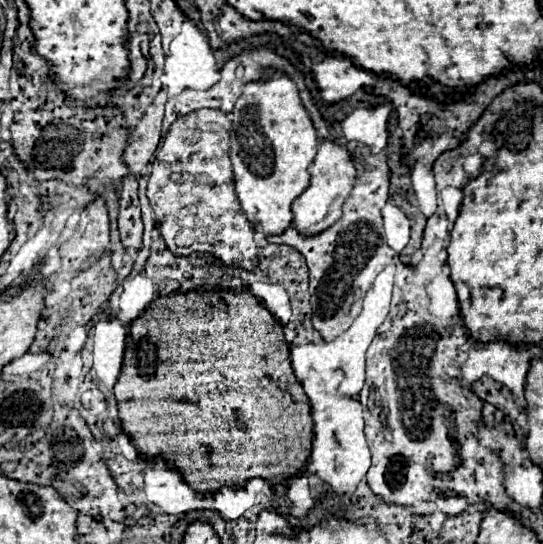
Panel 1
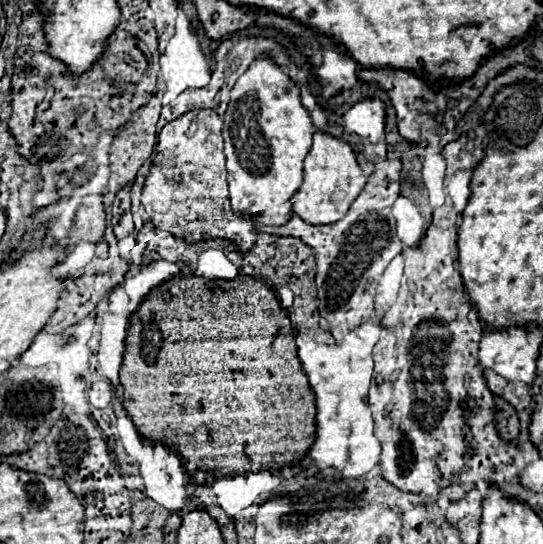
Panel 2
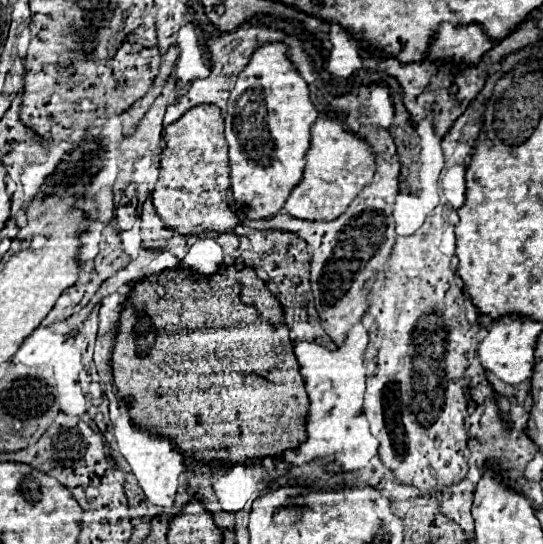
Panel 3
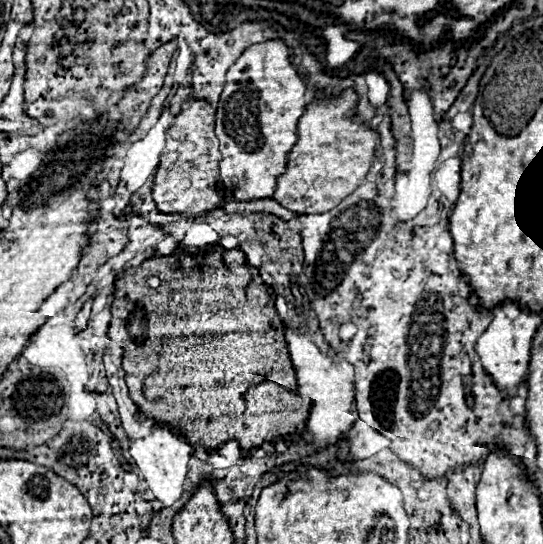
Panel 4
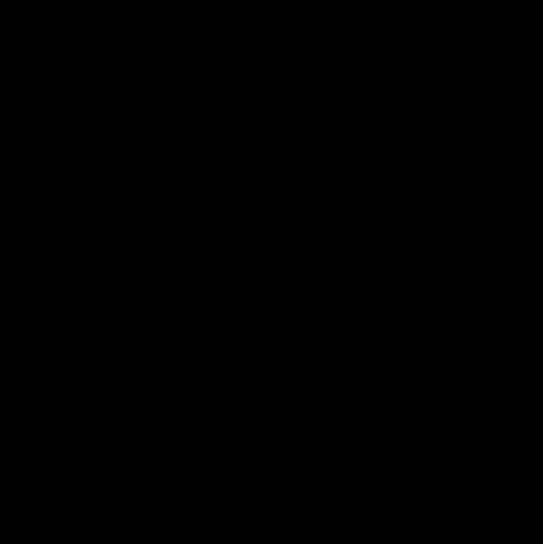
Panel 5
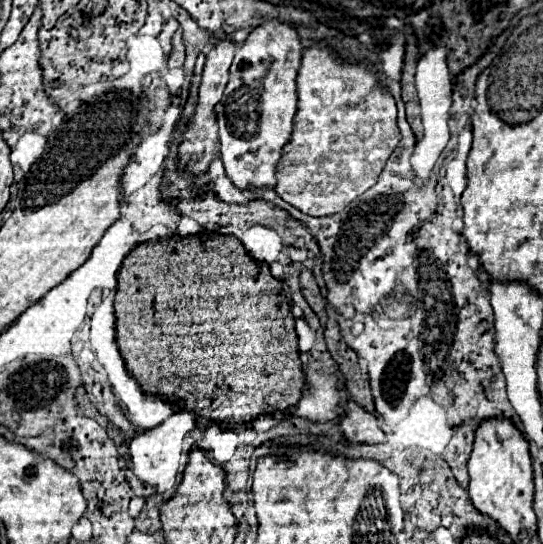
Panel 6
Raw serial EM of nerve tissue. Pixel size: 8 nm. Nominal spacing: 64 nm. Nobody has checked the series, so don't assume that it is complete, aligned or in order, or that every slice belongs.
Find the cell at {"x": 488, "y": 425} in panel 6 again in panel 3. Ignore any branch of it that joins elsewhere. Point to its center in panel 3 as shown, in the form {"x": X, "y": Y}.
{"x": 509, "y": 537}

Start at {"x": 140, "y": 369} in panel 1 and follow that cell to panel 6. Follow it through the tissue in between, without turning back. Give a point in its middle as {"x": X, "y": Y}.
{"x": 199, "y": 323}

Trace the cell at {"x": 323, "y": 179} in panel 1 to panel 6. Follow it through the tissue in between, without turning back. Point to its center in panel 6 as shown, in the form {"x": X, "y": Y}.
{"x": 346, "y": 125}

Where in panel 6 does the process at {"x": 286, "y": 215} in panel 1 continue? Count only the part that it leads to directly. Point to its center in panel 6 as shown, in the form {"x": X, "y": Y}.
{"x": 256, "y": 118}

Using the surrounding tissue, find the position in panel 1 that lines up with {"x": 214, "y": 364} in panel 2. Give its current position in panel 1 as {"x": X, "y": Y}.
{"x": 210, "y": 370}

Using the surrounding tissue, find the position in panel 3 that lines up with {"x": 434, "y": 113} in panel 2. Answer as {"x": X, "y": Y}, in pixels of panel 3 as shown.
{"x": 439, "y": 111}

